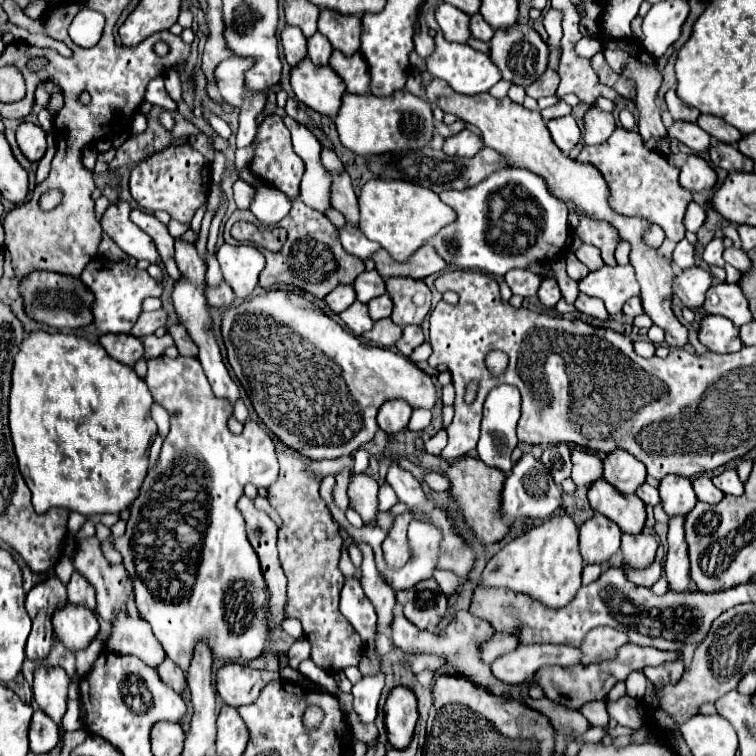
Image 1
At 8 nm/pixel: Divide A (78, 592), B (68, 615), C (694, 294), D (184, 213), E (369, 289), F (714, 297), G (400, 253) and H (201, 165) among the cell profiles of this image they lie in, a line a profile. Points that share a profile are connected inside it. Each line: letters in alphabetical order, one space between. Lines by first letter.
A
B
C
D H
E
F
G

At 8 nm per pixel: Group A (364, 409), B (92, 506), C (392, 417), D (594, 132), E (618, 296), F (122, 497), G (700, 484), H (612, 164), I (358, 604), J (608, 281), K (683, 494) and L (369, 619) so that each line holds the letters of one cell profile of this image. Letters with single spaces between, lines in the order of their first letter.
A
B F
C
D
E J
G
H
I L
K

